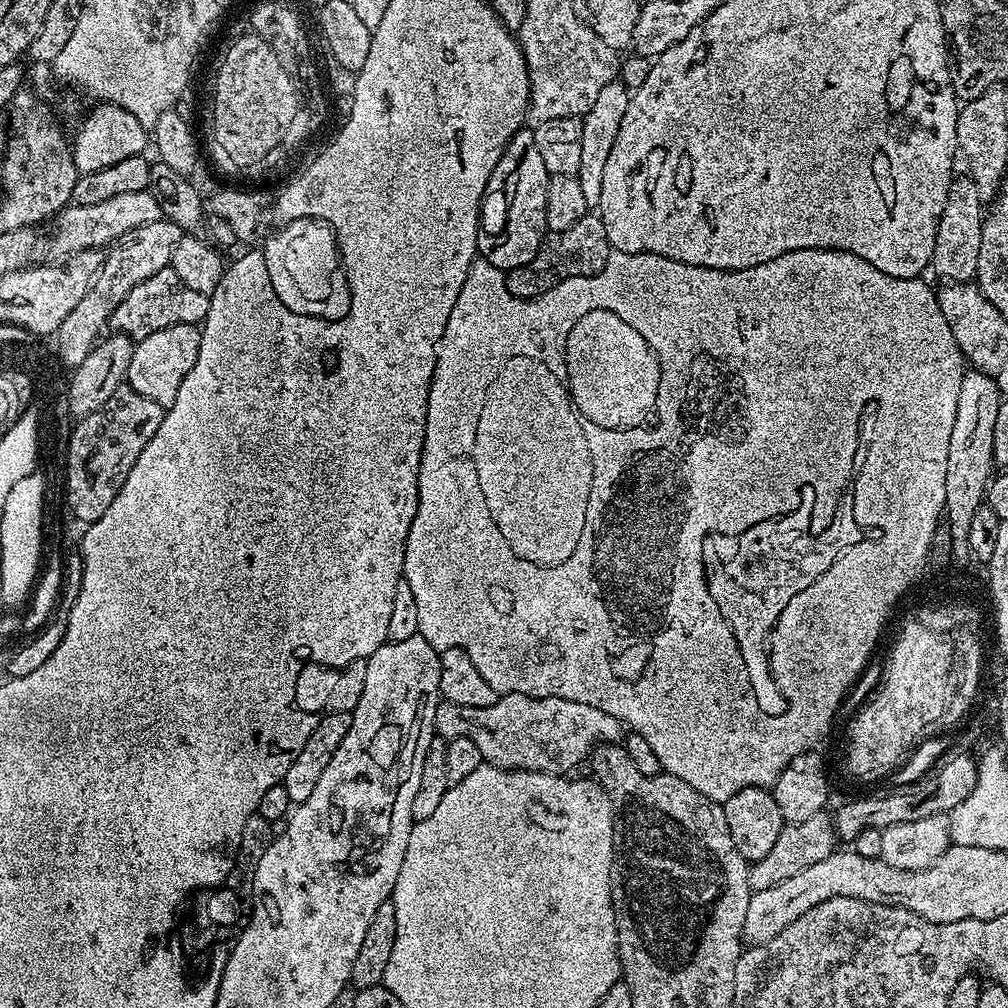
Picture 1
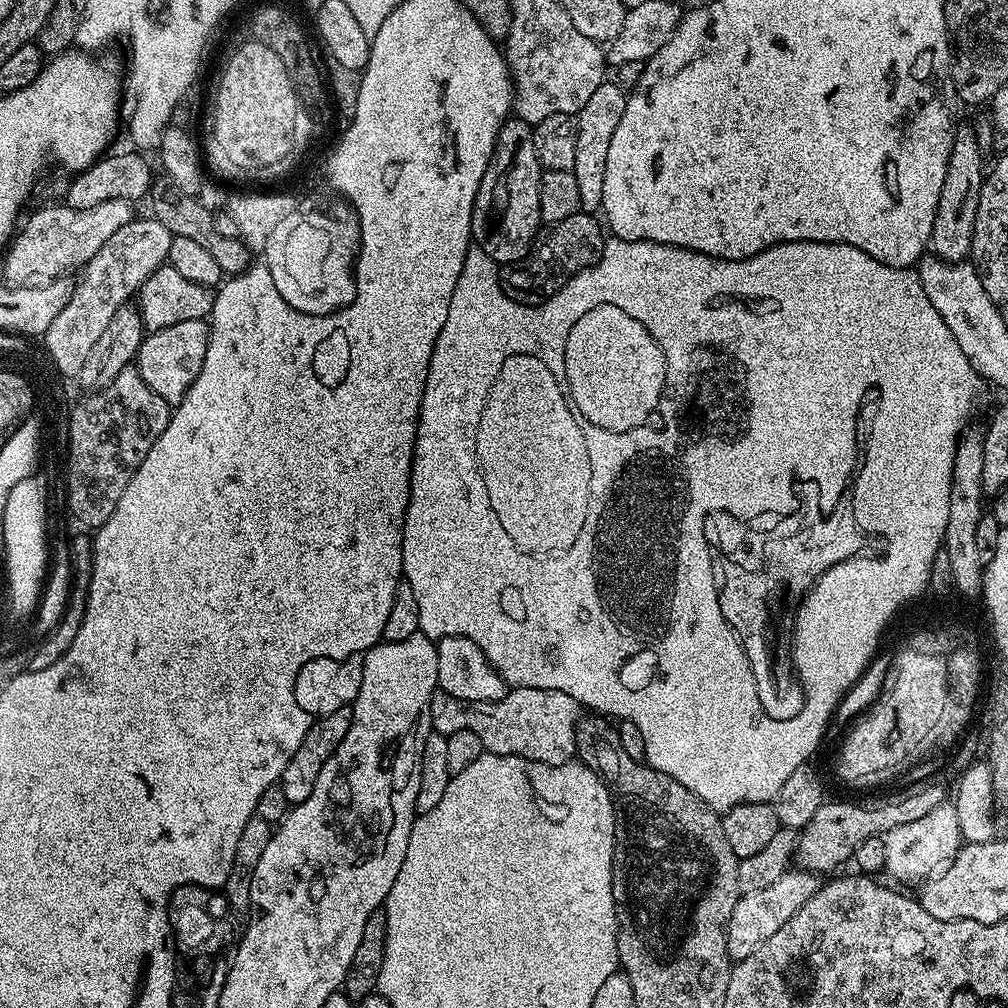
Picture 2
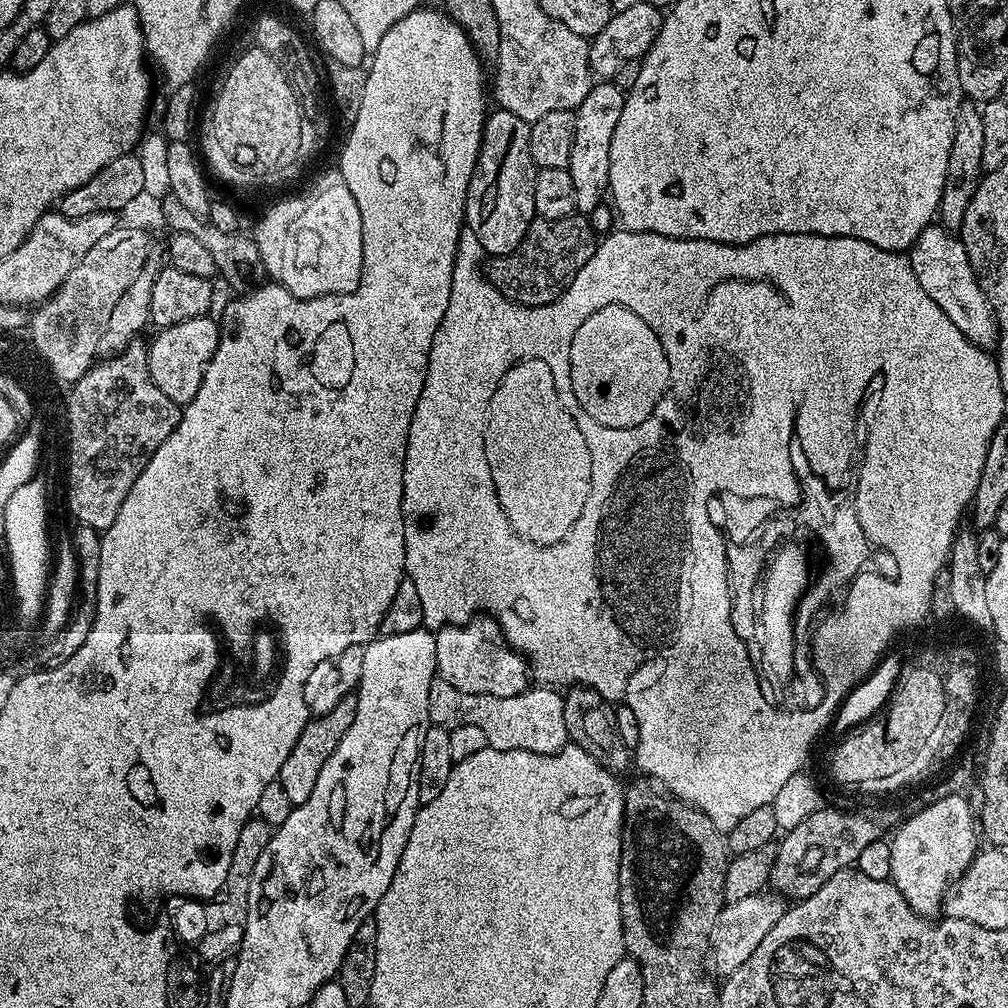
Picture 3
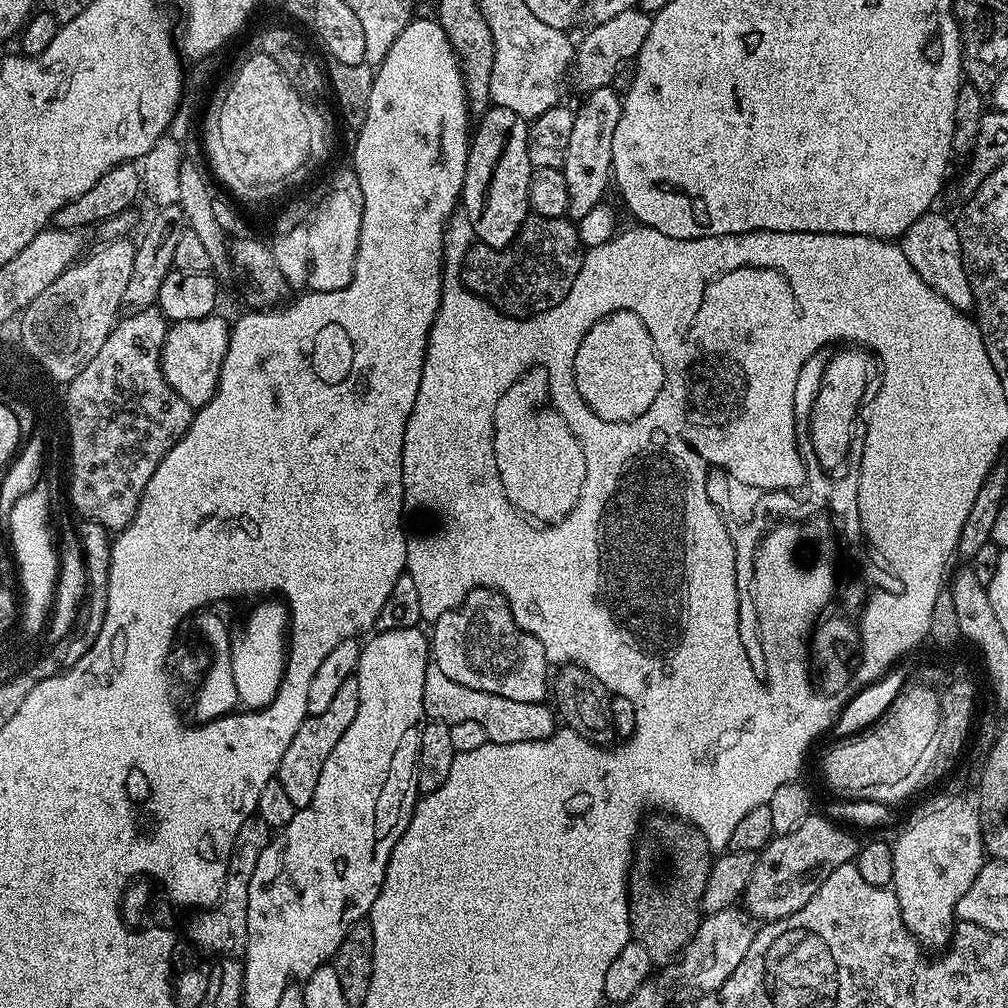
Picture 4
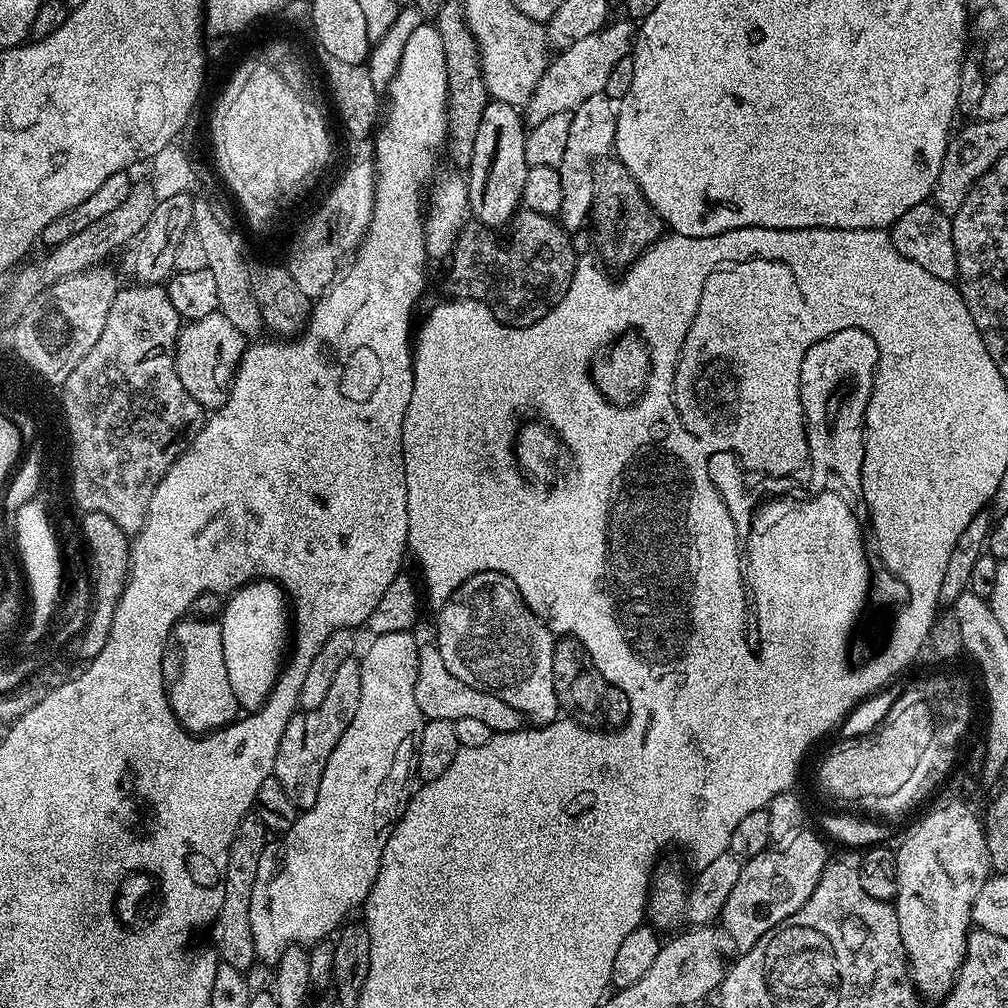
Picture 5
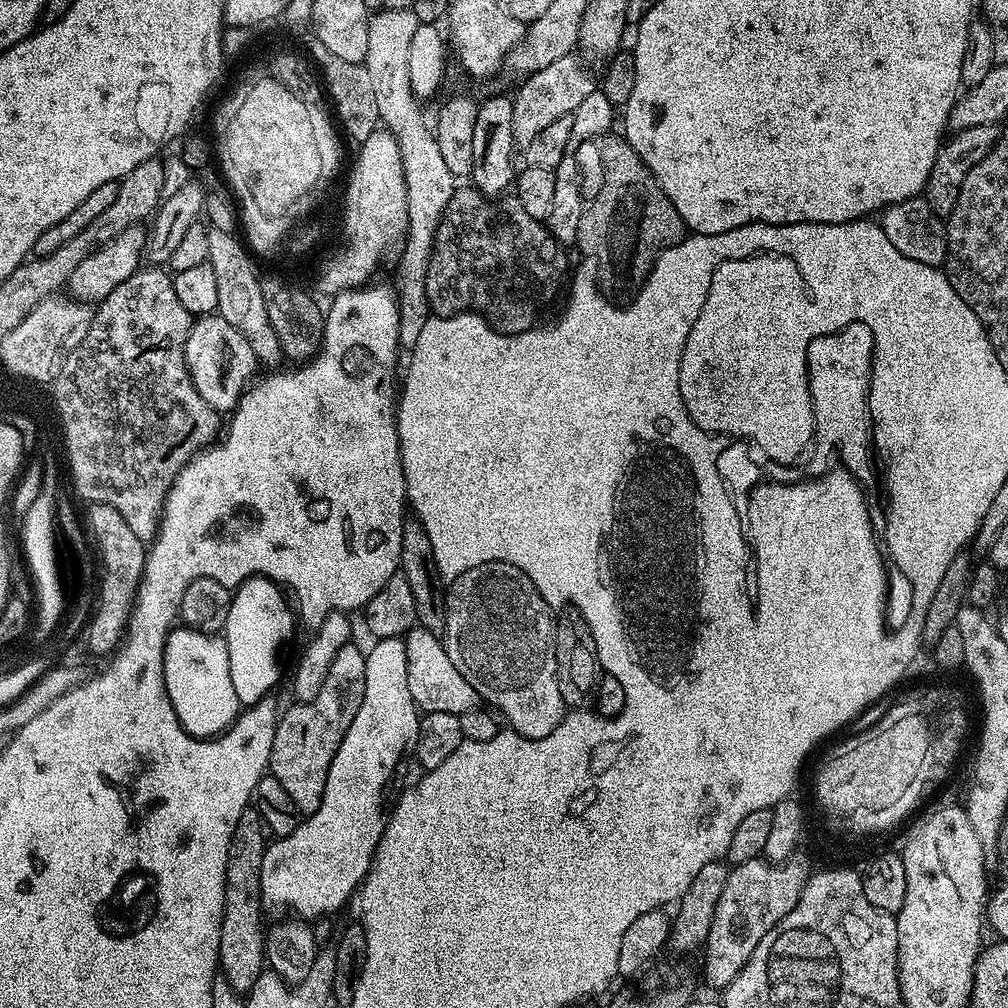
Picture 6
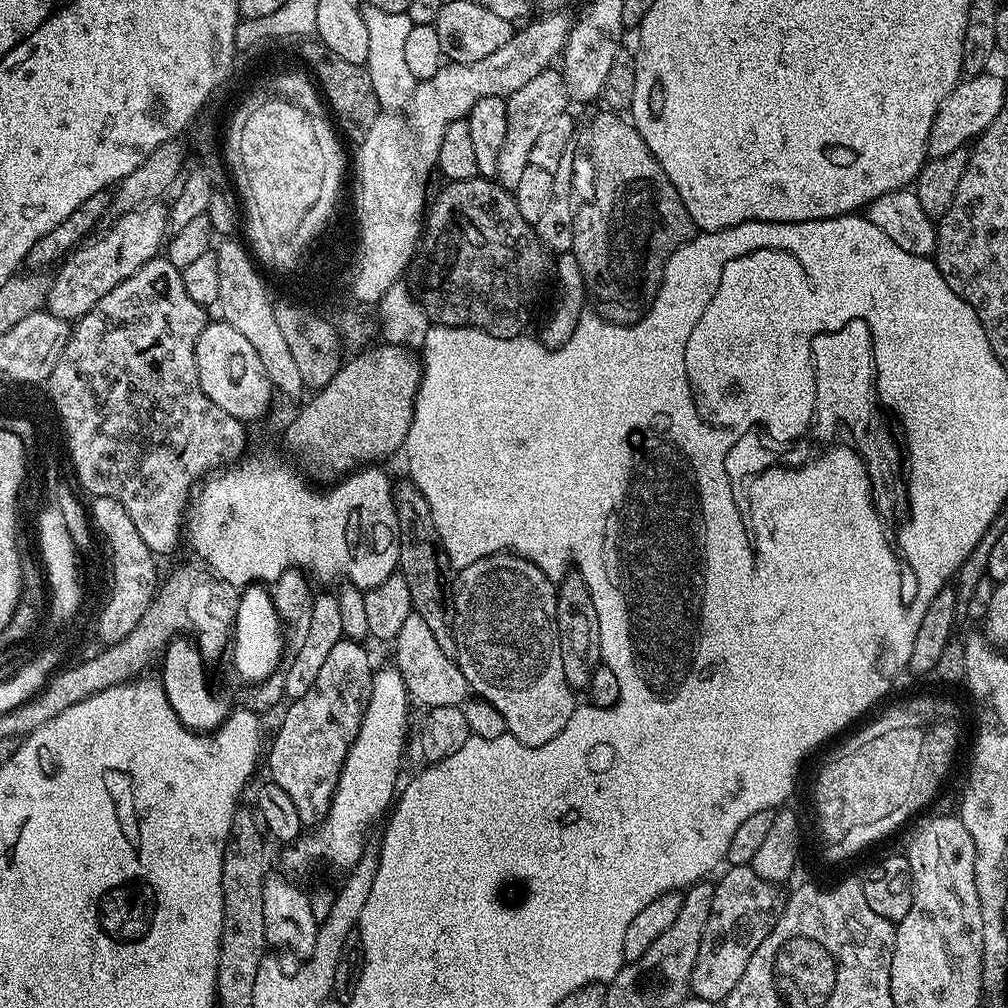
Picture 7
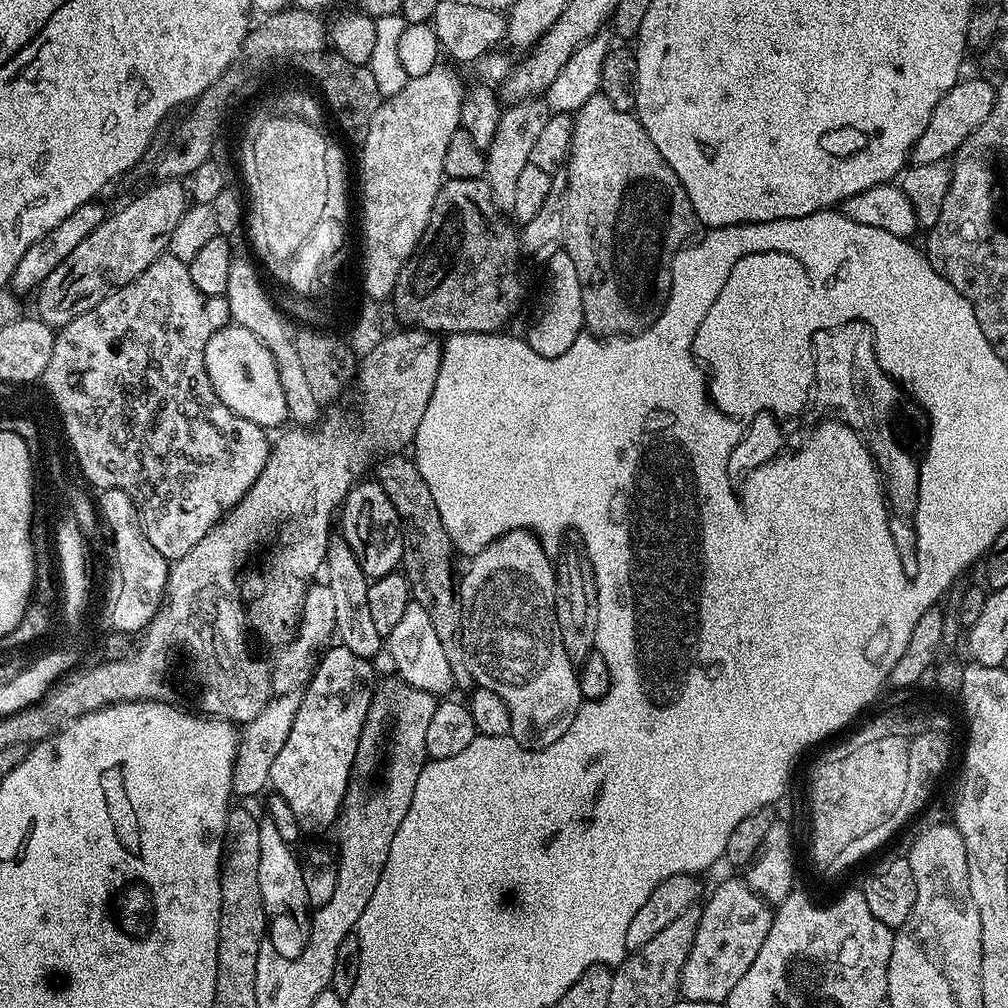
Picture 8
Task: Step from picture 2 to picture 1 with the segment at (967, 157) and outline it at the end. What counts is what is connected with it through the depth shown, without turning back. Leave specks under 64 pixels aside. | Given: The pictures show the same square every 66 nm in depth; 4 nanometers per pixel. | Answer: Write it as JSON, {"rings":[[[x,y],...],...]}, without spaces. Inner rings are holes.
{"rings":[[[970,178],[953,179],[946,194],[946,206],[938,222],[936,245],[932,255],[931,271],[937,272],[944,282],[975,281],[978,270],[978,250],[982,246],[982,226],[986,215],[986,204],[978,186]]]}

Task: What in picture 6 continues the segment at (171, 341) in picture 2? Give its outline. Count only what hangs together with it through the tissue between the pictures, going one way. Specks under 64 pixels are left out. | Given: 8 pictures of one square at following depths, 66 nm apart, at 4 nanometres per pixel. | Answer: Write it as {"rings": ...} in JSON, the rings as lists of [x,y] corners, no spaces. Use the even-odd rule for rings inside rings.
{"rings":[[[218,314],[201,316],[193,323],[186,338],[184,361],[198,394],[202,394],[204,401],[221,414],[231,413],[235,409],[240,397],[253,383],[258,369],[250,342],[246,342],[246,338],[242,338],[242,334],[238,334],[238,330],[234,330],[234,326],[230,326],[230,322]]]}

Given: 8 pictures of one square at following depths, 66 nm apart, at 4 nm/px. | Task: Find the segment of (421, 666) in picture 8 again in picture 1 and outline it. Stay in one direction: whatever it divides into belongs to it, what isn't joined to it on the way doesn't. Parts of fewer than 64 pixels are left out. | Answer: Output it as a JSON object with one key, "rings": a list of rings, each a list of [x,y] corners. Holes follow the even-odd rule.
{"rings":[[[505,692],[493,704],[481,708],[458,706],[454,702],[444,700],[436,706],[432,727],[435,735],[444,737],[445,741],[470,738],[470,742],[478,746],[483,763],[505,770],[549,772],[555,776],[571,773],[573,771],[571,768],[576,768],[583,760],[585,763],[589,759],[596,745],[617,743],[622,736],[620,720],[606,714],[606,710],[598,710],[596,704],[570,702],[566,698],[549,696],[527,696],[513,692]]]}

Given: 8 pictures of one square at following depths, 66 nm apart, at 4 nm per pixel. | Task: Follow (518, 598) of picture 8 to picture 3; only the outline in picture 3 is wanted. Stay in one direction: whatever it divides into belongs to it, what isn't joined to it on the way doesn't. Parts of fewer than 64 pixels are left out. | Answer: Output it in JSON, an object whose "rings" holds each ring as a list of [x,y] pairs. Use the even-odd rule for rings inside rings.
{"rings":[[[480,614],[467,624],[448,624],[435,633],[436,670],[439,679],[466,694],[490,694],[510,698],[530,687],[530,669],[523,656],[504,639],[495,618]]]}

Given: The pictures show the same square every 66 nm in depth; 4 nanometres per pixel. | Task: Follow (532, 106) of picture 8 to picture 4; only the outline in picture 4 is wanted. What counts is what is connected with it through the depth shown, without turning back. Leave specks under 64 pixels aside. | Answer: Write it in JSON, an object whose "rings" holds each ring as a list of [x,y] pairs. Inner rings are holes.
{"rings":[[[639,7],[630,10],[622,10],[622,14],[610,18],[610,22],[602,22],[601,24],[589,27],[588,33],[584,36],[584,41],[577,43],[574,48],[574,59],[570,69],[571,79],[576,79],[576,84],[581,88],[581,93],[587,94],[598,90],[599,88],[609,87],[615,81],[616,75],[621,68],[625,67],[629,62],[635,61],[636,55],[642,50],[642,42],[646,42],[646,34],[650,34],[650,26],[652,25],[652,16],[647,12],[640,11]]]}

